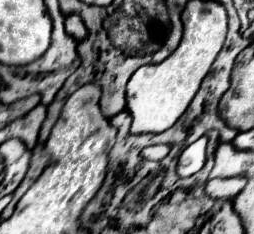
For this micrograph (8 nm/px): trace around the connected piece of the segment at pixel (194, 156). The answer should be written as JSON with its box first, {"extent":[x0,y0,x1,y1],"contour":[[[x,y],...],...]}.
{"extent":[177,136,207,178],"contour":[[[201,136],[199,140],[195,140],[187,148],[183,148],[183,152],[179,154],[179,162],[177,162],[177,174],[181,178],[187,178],[187,176],[191,176],[203,168],[205,146],[207,146],[207,138]]]}

